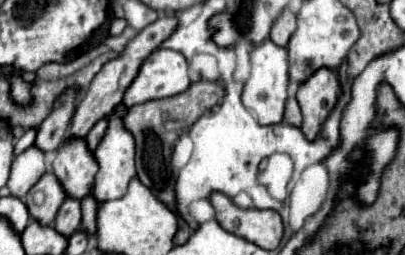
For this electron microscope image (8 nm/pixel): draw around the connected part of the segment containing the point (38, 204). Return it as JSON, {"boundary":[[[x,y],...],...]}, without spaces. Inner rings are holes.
{"boundary":[[[45,173],[27,193],[27,197],[23,199],[27,209],[29,209],[29,217],[33,221],[37,221],[39,225],[53,225],[55,215],[61,207],[61,203],[65,201],[65,191],[61,189],[57,177],[53,173]]]}

